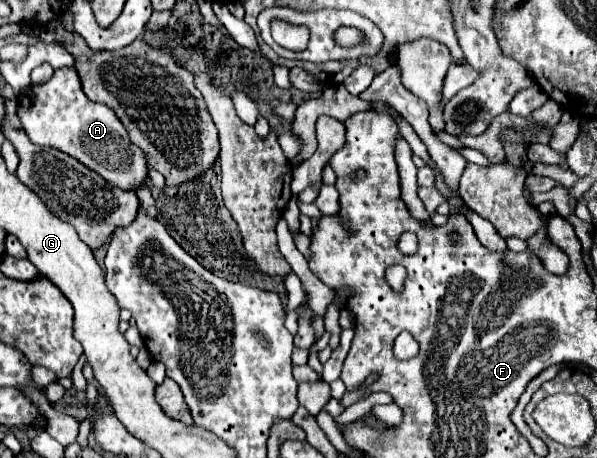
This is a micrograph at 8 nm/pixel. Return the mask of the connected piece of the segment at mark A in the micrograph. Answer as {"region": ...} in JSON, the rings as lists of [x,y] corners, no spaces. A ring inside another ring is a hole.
{"region":[[[60,67],[54,71],[50,81],[26,87],[16,97],[16,101],[18,101],[18,119],[32,143],[36,143],[40,147],[56,147],[56,149],[72,155],[74,159],[78,159],[86,167],[92,167],[92,171],[96,171],[98,175],[102,175],[108,183],[112,183],[116,187],[134,189],[148,181],[146,155],[134,143],[130,143],[128,133],[126,133],[124,125],[118,121],[118,117],[114,115],[114,111],[108,111],[106,105],[92,103],[84,95],[84,91],[80,87],[80,79],[72,67]]]}

